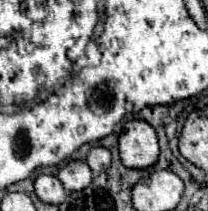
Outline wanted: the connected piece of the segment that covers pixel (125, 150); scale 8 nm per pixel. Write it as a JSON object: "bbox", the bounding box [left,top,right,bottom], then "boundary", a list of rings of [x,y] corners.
{"bbox":[119,121,159,169],"boundary":[[[127,121],[119,137],[119,153],[125,167],[145,169],[151,167],[159,157],[157,133],[147,121]]]}

